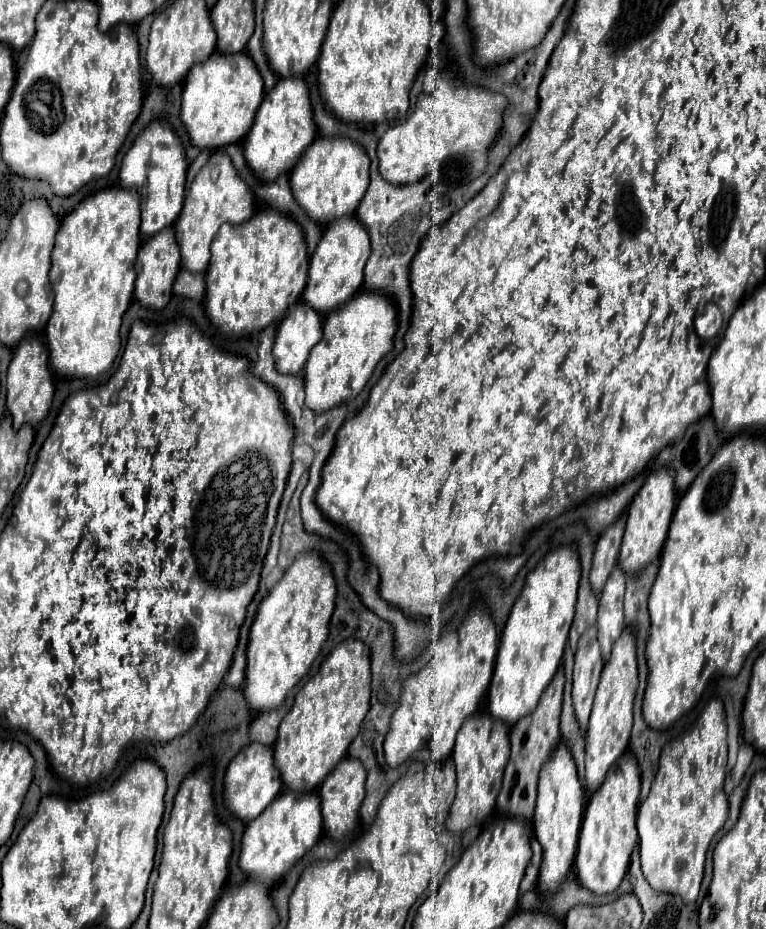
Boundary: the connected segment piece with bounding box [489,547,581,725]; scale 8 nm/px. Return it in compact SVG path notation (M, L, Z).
M573 547L549 551L535 571L529 573L501 633L495 673L489 685L489 713L493 719L503 721L505 725L515 725L537 707L541 693L551 683L563 659L575 613L579 575L579 555Z

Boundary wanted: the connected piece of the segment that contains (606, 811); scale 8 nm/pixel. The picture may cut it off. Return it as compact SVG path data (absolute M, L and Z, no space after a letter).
M625 753L619 757L619 763L611 767L607 783L603 783L603 787L599 787L599 791L595 791L595 795L591 795L587 803L579 835L575 873L577 881L585 889L595 891L595 895L613 893L629 869L633 847L639 841L635 825L639 805L639 785L641 785L639 765L631 753Z

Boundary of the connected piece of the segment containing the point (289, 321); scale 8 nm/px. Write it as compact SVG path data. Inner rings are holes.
M303 301L295 303L277 329L273 345L275 367L285 375L299 375L305 367L309 351L323 337L323 317L311 311Z

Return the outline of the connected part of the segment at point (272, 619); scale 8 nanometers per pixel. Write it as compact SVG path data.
M303 553L261 601L251 625L245 667L245 699L251 711L275 711L285 703L289 691L301 681L319 655L329 633L333 609L335 579L329 565L323 563L317 553Z

